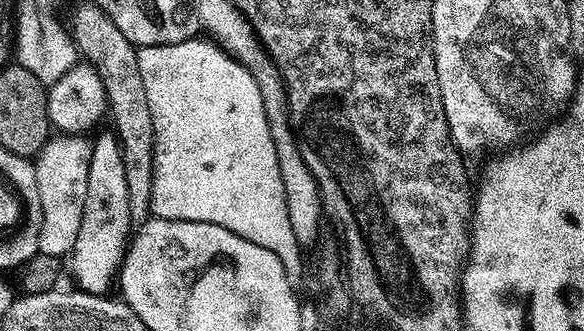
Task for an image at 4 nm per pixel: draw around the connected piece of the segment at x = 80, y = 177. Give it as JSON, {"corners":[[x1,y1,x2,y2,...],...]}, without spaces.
{"corners":[[60,135,50,139,35,156,42,219,38,236,39,252,45,257,63,258,71,254,78,227,82,227,82,207,86,203,86,179,90,175,92,141,84,135]]}

